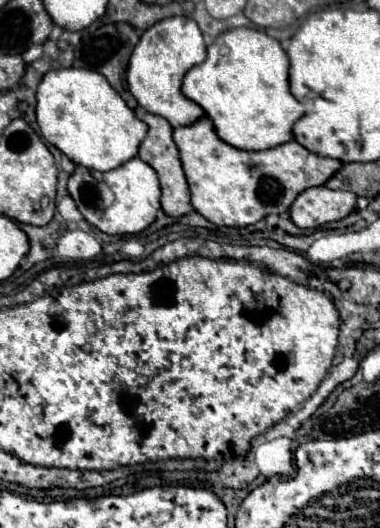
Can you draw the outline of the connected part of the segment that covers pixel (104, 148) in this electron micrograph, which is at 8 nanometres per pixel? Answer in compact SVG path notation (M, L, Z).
M59 69L49 71L37 89L37 123L41 135L55 145L61 153L65 153L75 165L83 165L95 171L111 171L129 159L137 157L139 145L147 135L147 125L135 115L133 109L127 107L123 97L107 83L105 75L89 69Z

